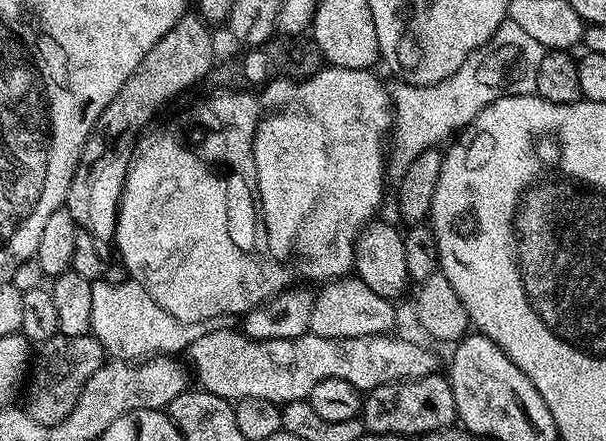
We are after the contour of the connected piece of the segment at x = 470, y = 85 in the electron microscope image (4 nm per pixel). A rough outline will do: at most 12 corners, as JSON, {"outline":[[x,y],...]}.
{"outline":[[509,20],[430,86],[393,91],[406,170],[507,94],[533,94],[538,50]]}

